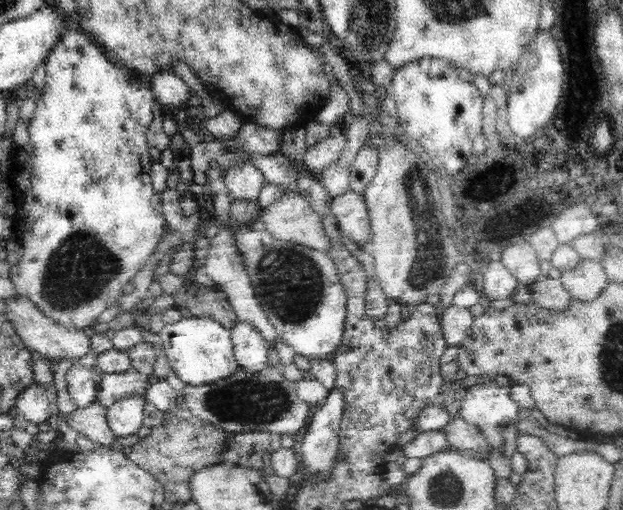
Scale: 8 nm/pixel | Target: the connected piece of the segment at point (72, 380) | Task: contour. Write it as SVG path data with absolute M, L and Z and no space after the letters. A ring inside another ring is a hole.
M79 365L72 366L68 370L66 387L76 409L87 409L98 396L93 371Z

